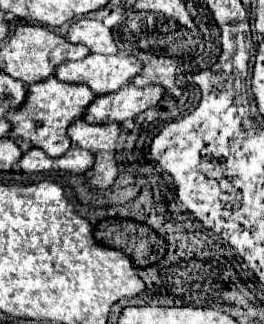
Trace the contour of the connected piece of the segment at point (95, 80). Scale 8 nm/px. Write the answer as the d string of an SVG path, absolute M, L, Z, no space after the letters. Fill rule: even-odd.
M91 53L87 59L63 63L57 67L55 77L65 83L83 83L97 95L105 95L119 91L123 85L129 85L131 79L141 71L143 63L137 57Z

